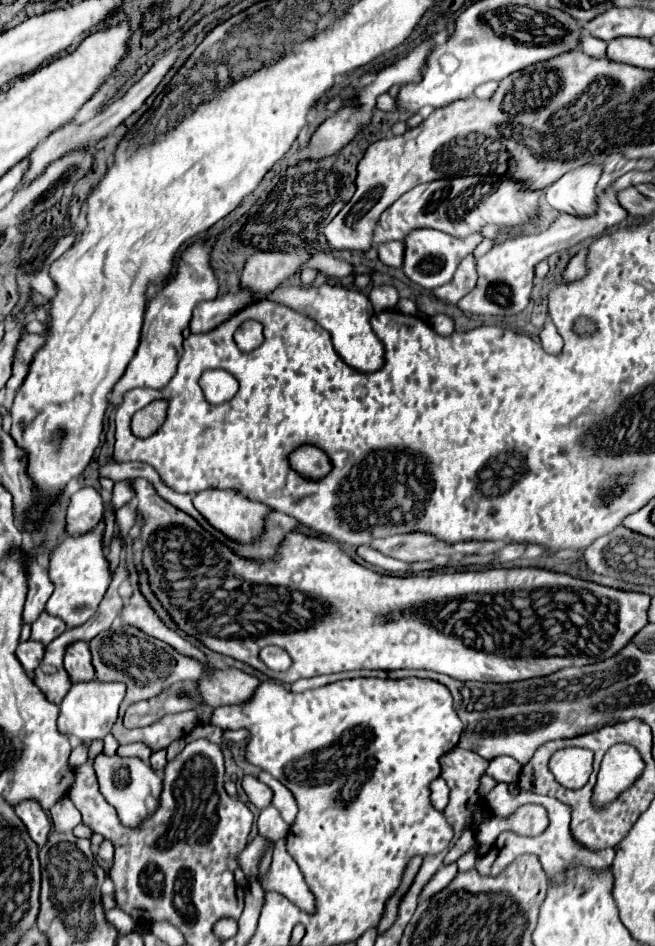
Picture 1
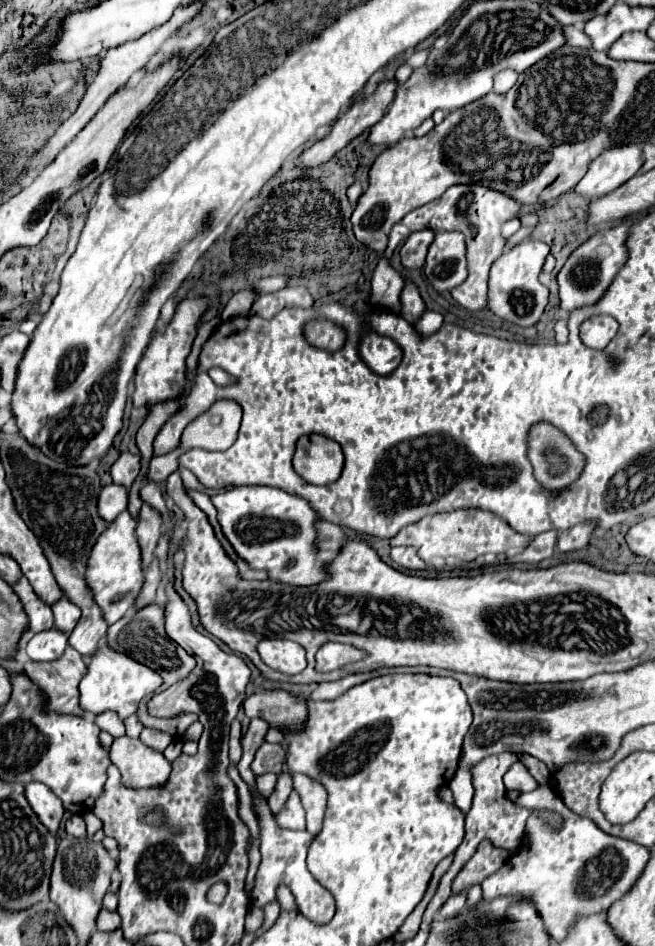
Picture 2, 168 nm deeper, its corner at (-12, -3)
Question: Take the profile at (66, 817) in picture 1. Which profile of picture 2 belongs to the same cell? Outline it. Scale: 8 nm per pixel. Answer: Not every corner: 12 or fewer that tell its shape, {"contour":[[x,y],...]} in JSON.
{"contour":[[80,815],[66,821],[66,833],[72,837],[86,835],[86,823]]}

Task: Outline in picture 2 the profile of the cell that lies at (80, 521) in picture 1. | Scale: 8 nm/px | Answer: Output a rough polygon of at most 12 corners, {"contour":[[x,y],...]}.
{"contour":[[106,485],[98,495],[100,519],[112,523],[128,505],[120,485]]}

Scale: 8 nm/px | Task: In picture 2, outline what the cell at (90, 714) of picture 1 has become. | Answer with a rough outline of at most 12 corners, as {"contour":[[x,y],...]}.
{"contour":[[102,639],[80,707],[124,721],[162,679]]}

